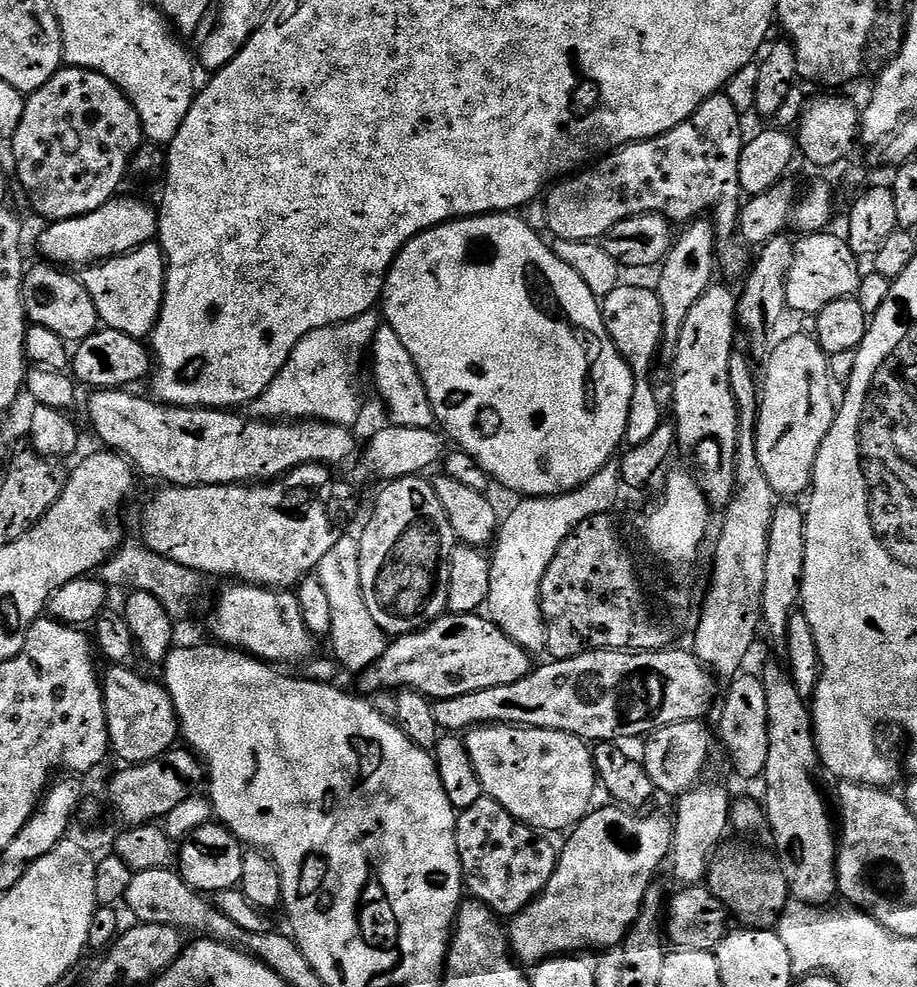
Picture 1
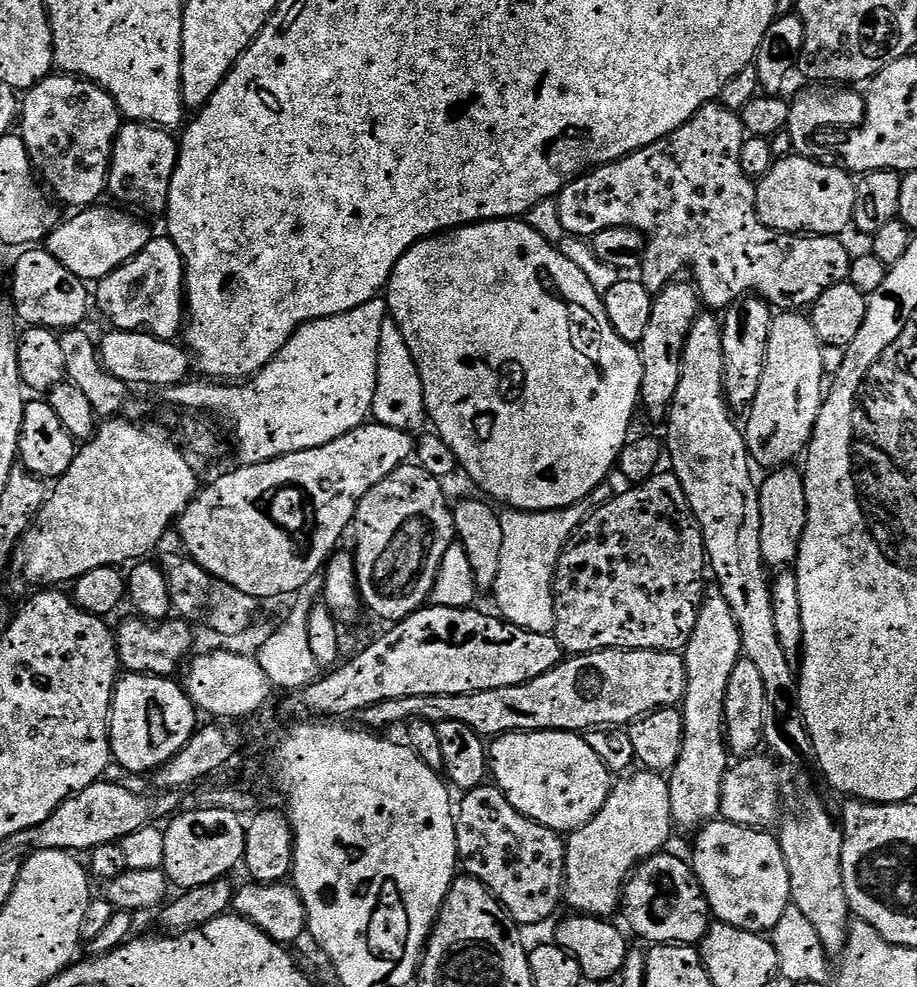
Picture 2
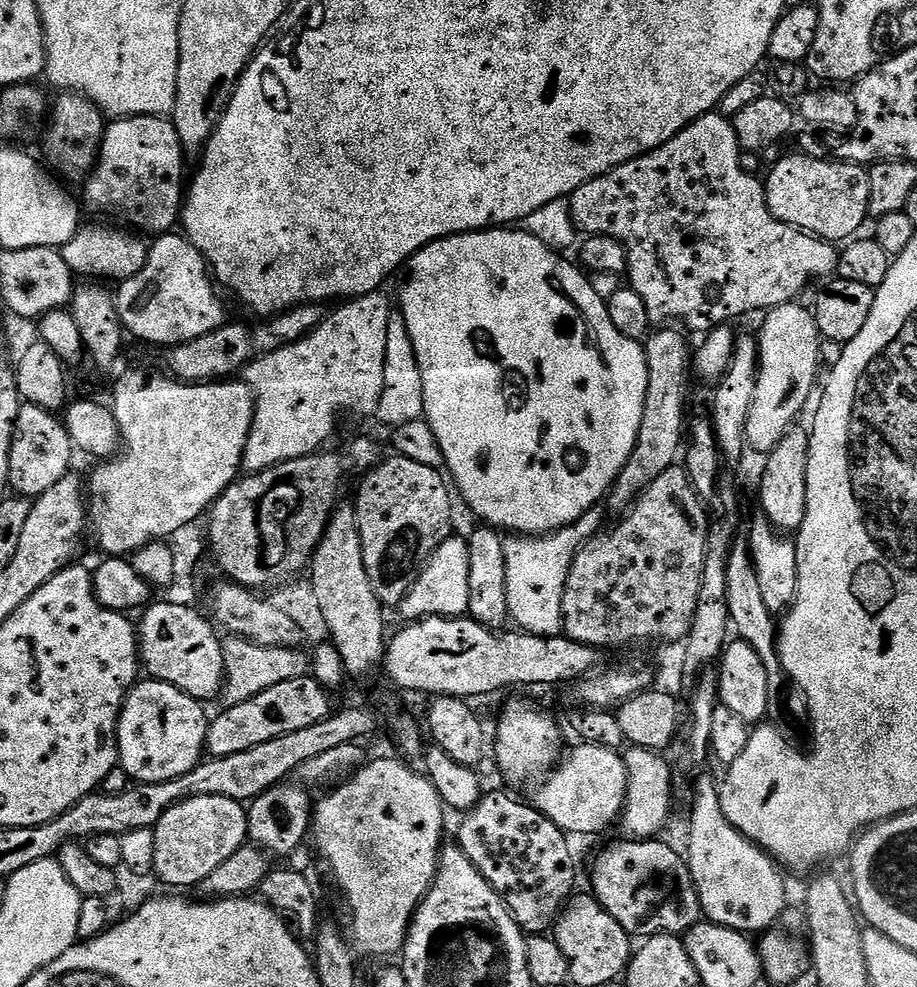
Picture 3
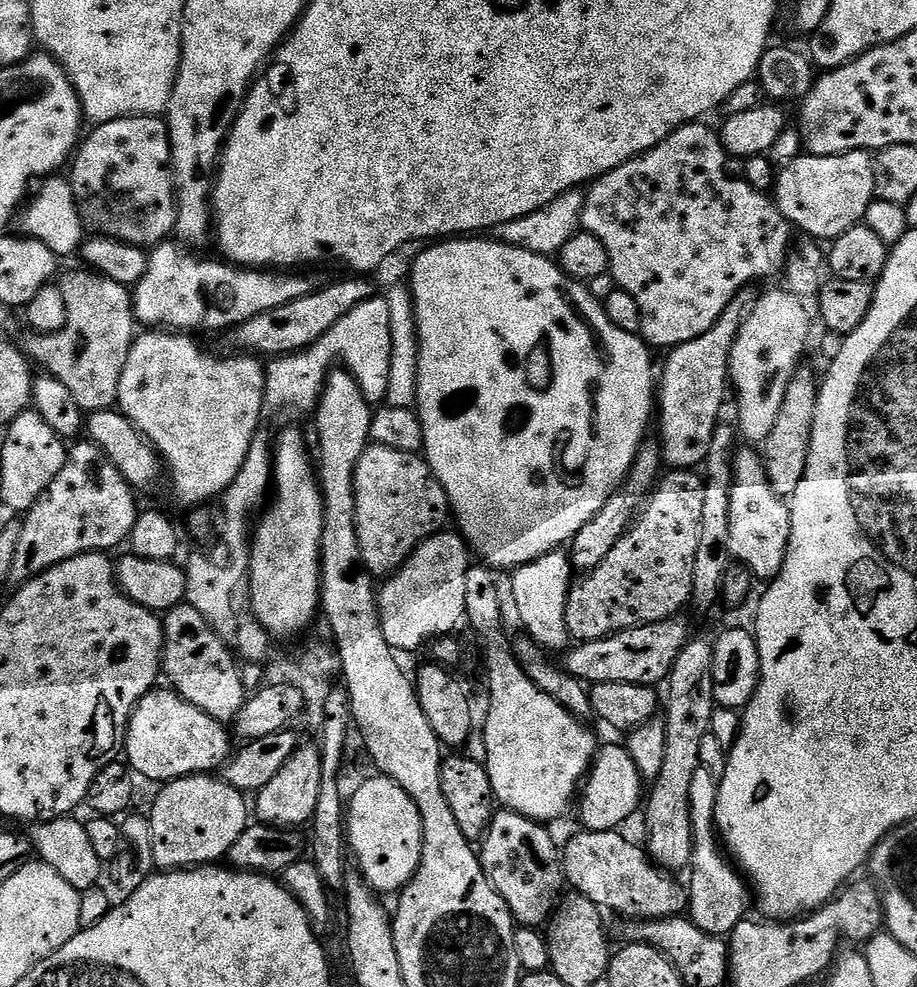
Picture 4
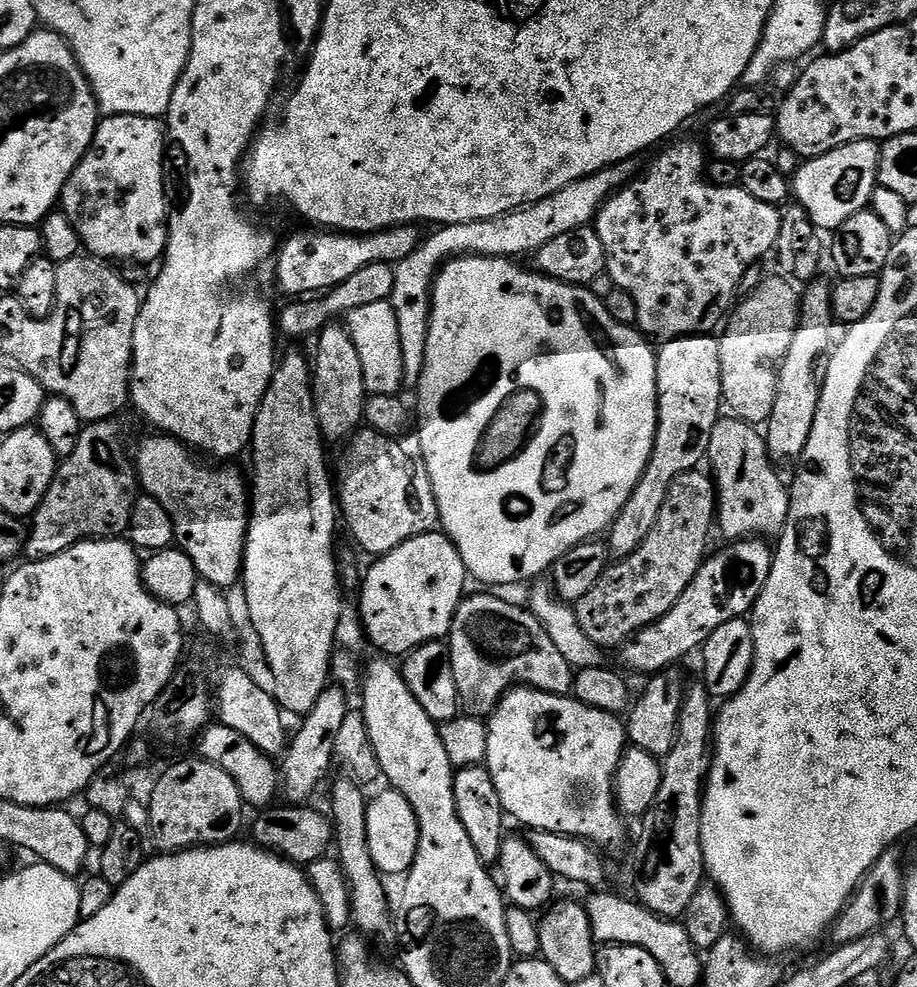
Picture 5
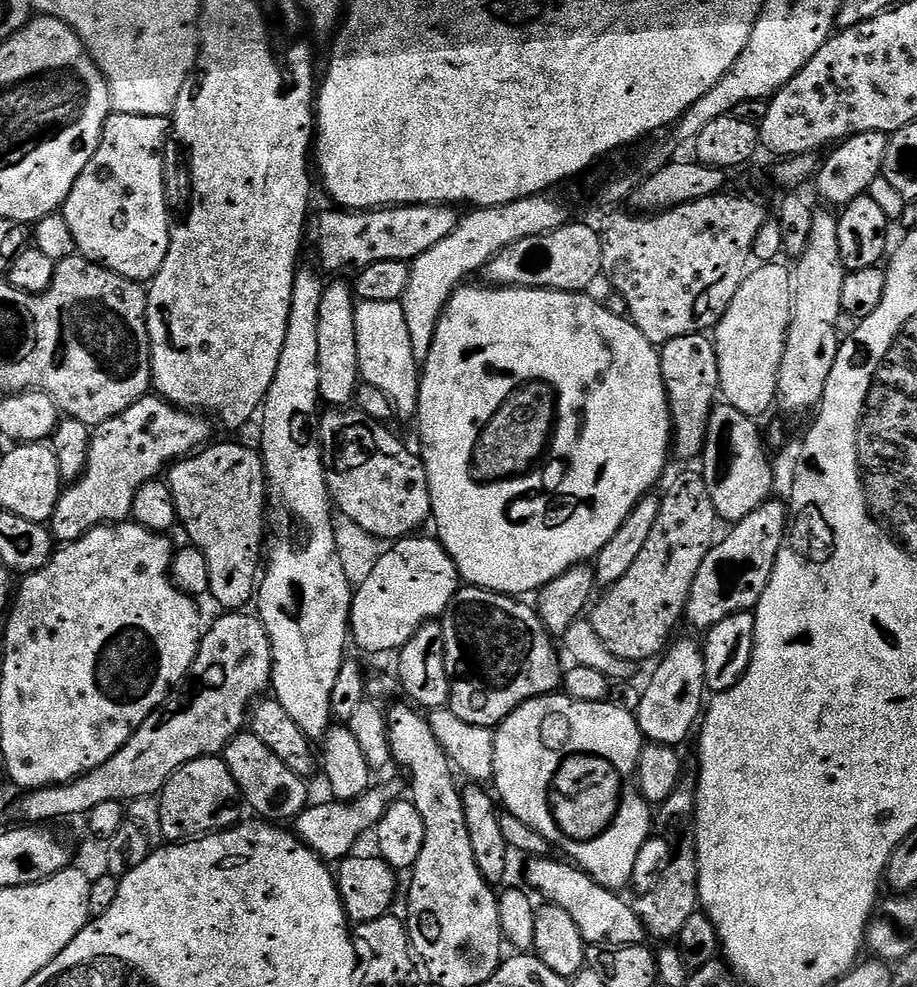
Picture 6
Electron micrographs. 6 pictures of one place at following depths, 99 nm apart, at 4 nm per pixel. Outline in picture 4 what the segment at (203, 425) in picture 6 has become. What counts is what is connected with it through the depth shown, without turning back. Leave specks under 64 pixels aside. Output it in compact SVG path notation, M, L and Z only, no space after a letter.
M83 442L84 444L71 445L68 448L68 457L58 470L54 482L46 486L46 490L34 502L34 506L23 513L18 546L14 549L14 562L10 566L11 583L19 586L25 584L33 576L42 574L82 552L107 553L108 548L123 545L132 533L132 527L138 515L134 490L118 474L116 467L108 460L108 455L97 444Z

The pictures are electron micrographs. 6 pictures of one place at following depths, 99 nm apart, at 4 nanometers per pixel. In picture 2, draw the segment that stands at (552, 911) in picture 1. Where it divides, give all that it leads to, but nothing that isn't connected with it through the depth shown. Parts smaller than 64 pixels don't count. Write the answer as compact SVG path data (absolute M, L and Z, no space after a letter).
M647 770L633 771L627 778L615 781L611 796L602 810L584 828L578 828L566 840L566 904L585 916L608 918L622 904L622 893L633 872L651 856L669 847L674 821L670 806L670 786L661 773Z

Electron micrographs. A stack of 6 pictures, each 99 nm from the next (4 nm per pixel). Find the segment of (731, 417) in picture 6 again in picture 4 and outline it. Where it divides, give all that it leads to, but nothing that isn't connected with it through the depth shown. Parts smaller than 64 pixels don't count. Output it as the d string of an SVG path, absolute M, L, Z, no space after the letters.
M744 448L732 458L732 489L730 490L730 544L731 559L745 564L757 581L775 580L786 562L786 550L790 542L792 510L789 501L780 496L768 481L764 462L759 451Z

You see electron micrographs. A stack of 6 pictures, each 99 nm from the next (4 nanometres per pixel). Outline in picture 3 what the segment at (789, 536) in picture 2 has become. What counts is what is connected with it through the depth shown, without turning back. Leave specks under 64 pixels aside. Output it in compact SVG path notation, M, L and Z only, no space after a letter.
M794 426L784 435L782 442L767 453L764 473L760 476L760 509L772 525L784 534L800 531L806 518L806 474L810 454L810 432L807 427Z

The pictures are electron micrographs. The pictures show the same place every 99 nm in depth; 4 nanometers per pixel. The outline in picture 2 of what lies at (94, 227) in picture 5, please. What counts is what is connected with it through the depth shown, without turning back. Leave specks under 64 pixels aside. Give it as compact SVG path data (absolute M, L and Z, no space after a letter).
M121 123L120 135L116 137L116 150L112 154L112 165L108 171L107 195L121 200L116 201L121 205L133 209L145 208L150 215L163 217L168 211L170 182L174 178L179 157L177 137L169 129L157 128L154 124Z

